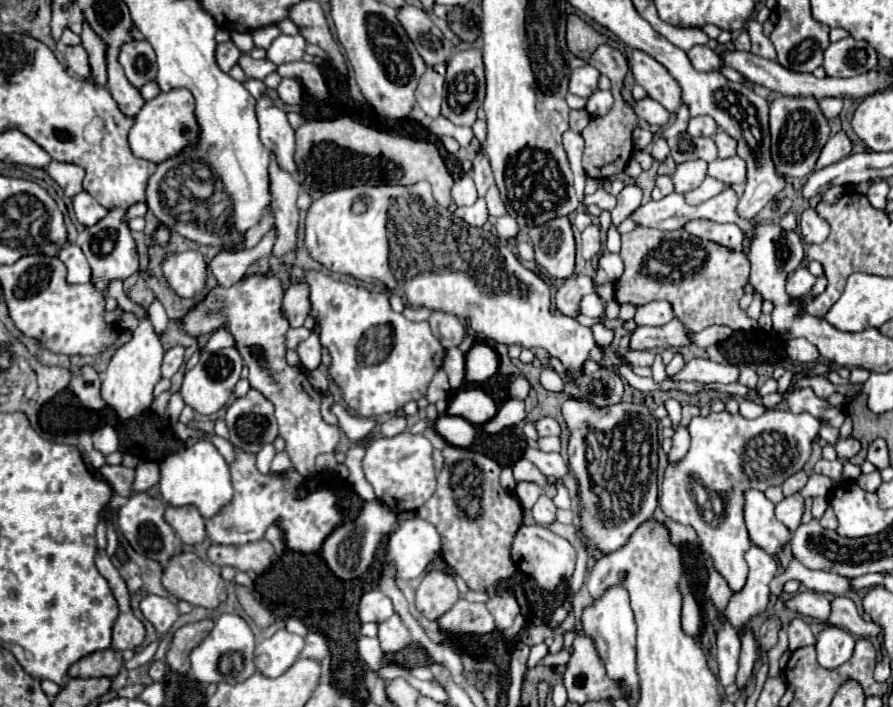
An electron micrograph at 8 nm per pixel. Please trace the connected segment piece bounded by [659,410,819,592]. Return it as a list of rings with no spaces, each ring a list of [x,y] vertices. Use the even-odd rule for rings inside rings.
[[[765,410],[755,420],[747,420],[741,414],[733,416],[729,412],[711,412],[707,418],[693,418],[689,424],[689,434],[691,448],[687,456],[681,464],[667,466],[659,492],[659,506],[667,518],[689,524],[697,530],[703,552],[713,558],[715,570],[735,592],[745,584],[744,554],[751,544],[743,522],[743,492],[747,488],[765,492],[769,486],[779,486],[785,478],[801,470],[809,460],[811,444],[819,434],[819,420],[811,414],[791,414],[789,410]],[[691,484],[701,484],[705,490],[719,494],[723,502],[723,512],[719,518],[705,522],[695,502]]]

